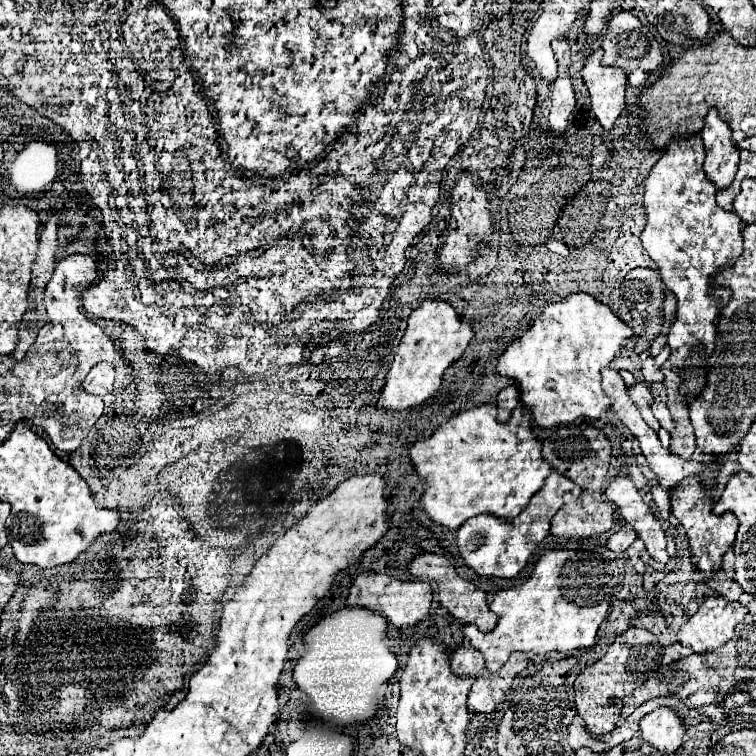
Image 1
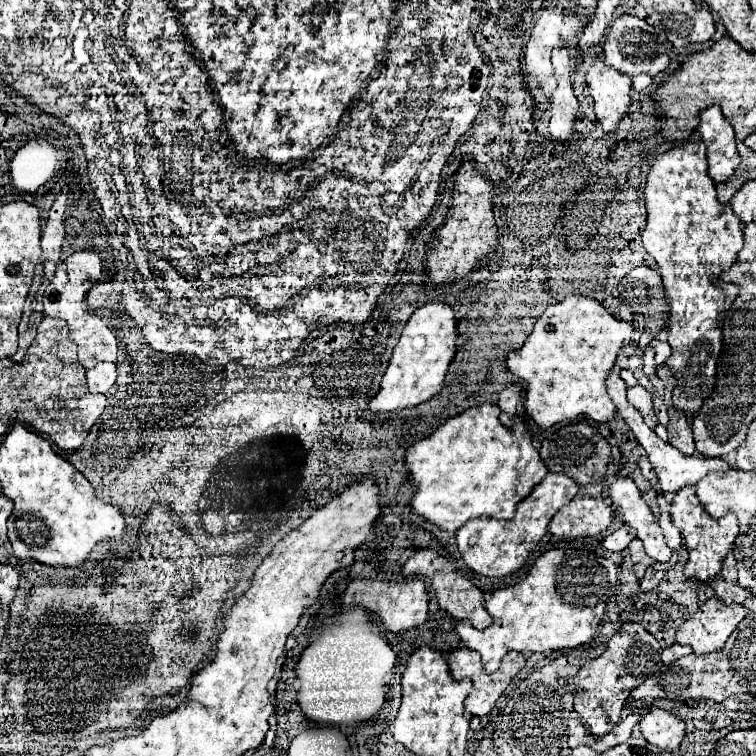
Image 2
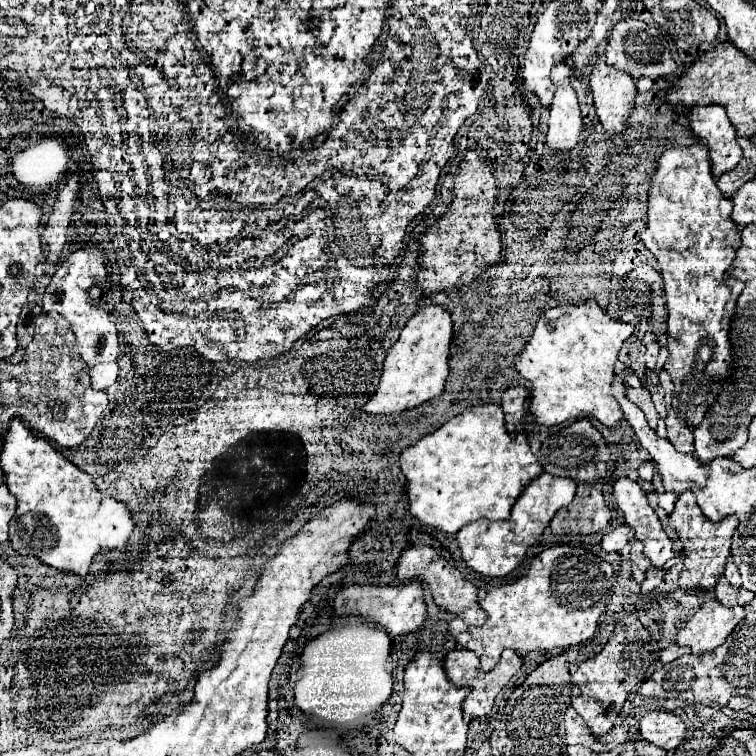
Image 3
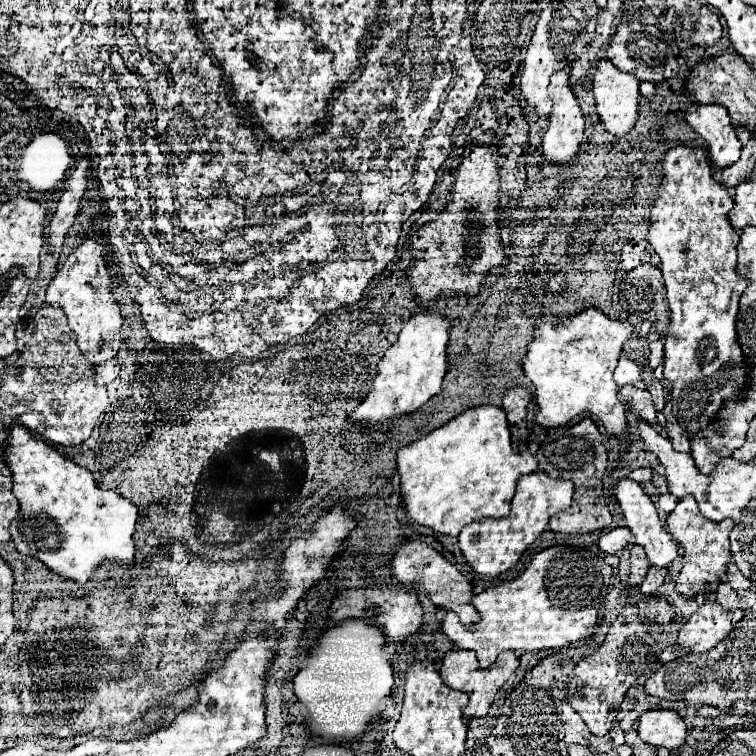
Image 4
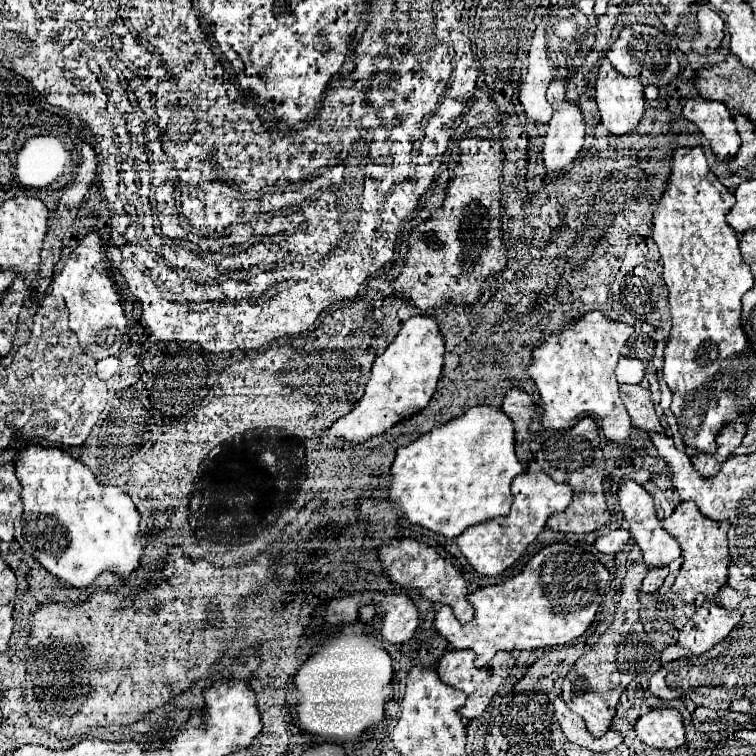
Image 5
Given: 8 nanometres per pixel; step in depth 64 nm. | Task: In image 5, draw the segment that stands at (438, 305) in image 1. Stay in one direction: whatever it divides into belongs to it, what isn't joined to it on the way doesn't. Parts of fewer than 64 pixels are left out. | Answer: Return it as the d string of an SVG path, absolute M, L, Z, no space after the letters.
M412 316L402 326L394 342L386 348L386 352L376 358L362 400L346 416L336 420L332 428L326 430L326 434L322 436L322 444L334 448L338 448L340 442L364 444L368 438L384 432L400 420L418 414L422 408L426 408L428 400L436 392L442 366L444 336L440 332L438 320L432 316Z

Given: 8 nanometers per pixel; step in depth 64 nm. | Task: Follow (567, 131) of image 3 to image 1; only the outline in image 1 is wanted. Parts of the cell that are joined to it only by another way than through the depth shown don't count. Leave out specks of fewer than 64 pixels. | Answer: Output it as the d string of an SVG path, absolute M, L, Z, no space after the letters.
M558 66L558 78L552 84L552 110L550 110L550 126L556 134L562 134L568 126L568 116L574 112L576 98L572 90L569 66Z

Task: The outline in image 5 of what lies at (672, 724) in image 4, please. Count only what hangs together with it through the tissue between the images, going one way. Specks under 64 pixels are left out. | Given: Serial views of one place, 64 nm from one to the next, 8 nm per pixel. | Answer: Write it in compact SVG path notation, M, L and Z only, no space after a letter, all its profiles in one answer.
M656 708L638 718L636 734L644 744L660 750L674 750L686 742L682 714L674 708Z

